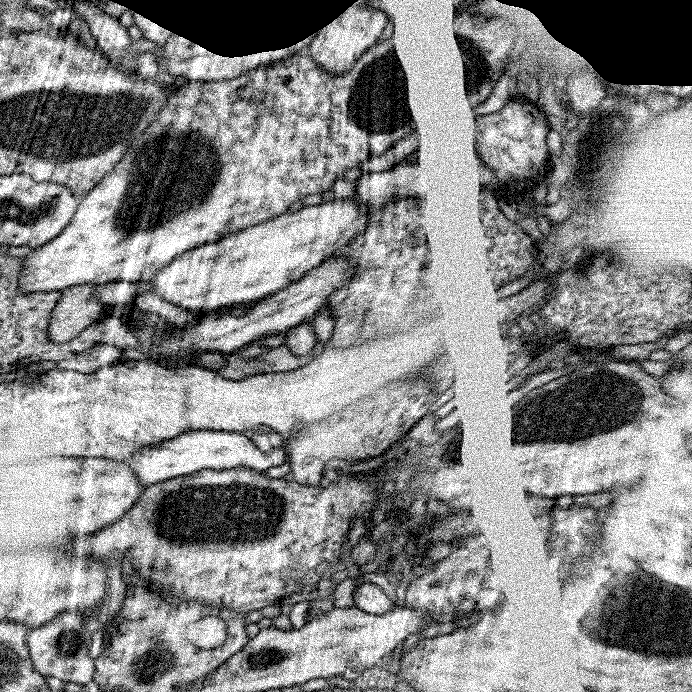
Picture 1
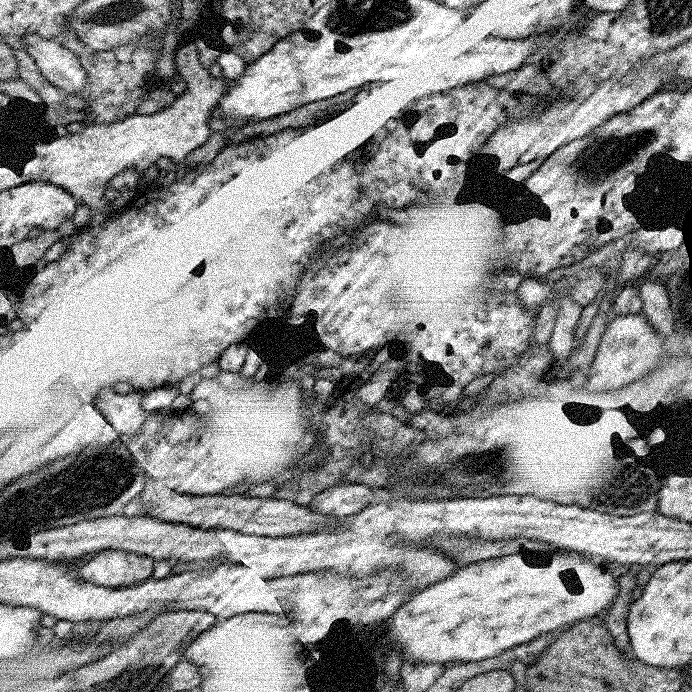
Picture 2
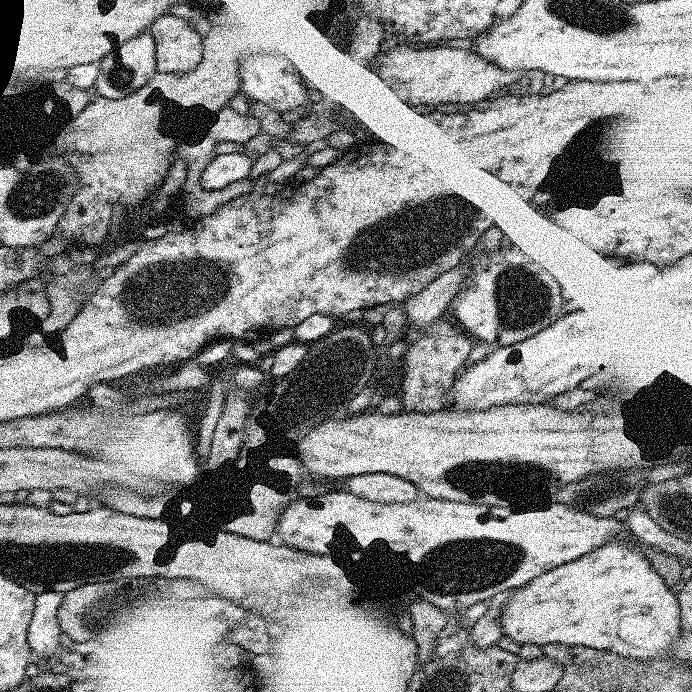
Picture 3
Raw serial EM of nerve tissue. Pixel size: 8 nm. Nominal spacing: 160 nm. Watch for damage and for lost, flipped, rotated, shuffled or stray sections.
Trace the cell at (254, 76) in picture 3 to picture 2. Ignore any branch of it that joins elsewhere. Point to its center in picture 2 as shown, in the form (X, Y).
(65, 68)

